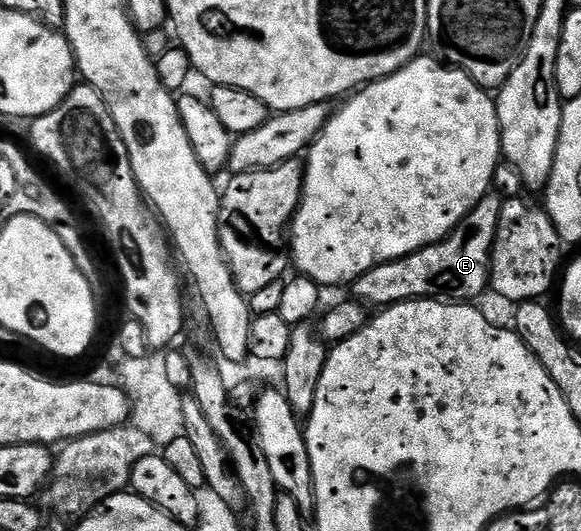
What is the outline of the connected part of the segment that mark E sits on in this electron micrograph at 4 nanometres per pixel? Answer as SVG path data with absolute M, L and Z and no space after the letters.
M489 193L485 197L481 197L481 201L477 201L477 205L447 238L429 245L417 253L409 253L405 257L369 269L369 273L357 277L355 282L350 284L349 291L355 294L352 296L356 300L362 301L371 309L391 307L394 303L404 303L410 299L443 299L446 297L451 301L478 300L481 294L488 290L491 282L491 250L497 237L497 225L501 217L502 204L503 199L498 194Z

